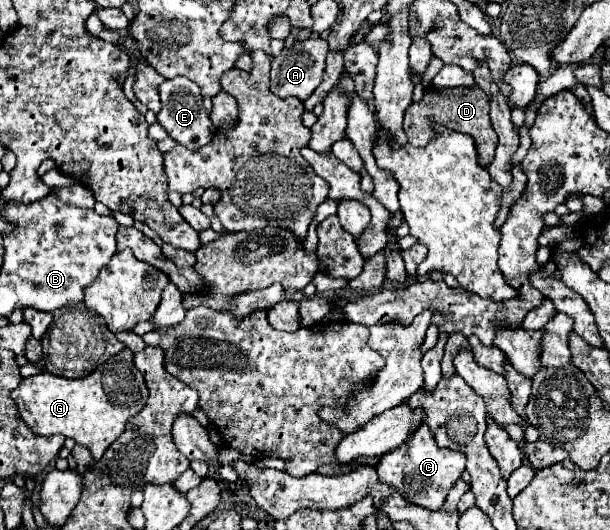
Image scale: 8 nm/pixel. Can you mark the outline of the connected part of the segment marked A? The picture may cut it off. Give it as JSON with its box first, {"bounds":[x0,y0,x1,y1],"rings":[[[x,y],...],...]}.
{"bounds":[271,40,327,100],"rings":[[[305,40],[301,46],[305,48],[301,48],[297,54],[281,52],[273,58],[271,90],[281,98],[297,96],[299,100],[307,100],[323,80],[327,42]]]}

